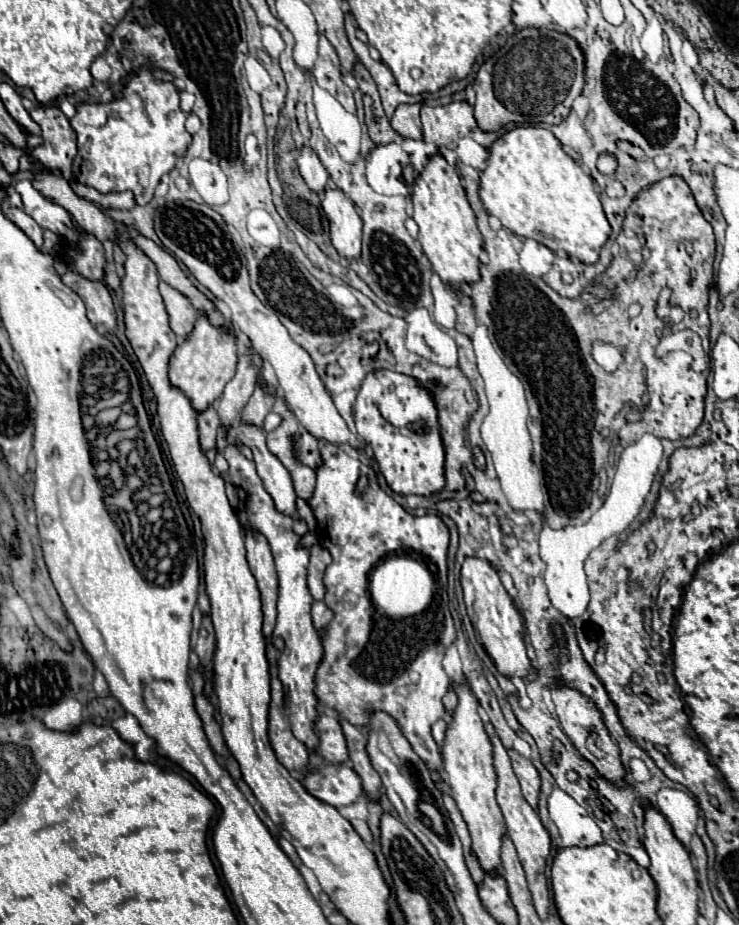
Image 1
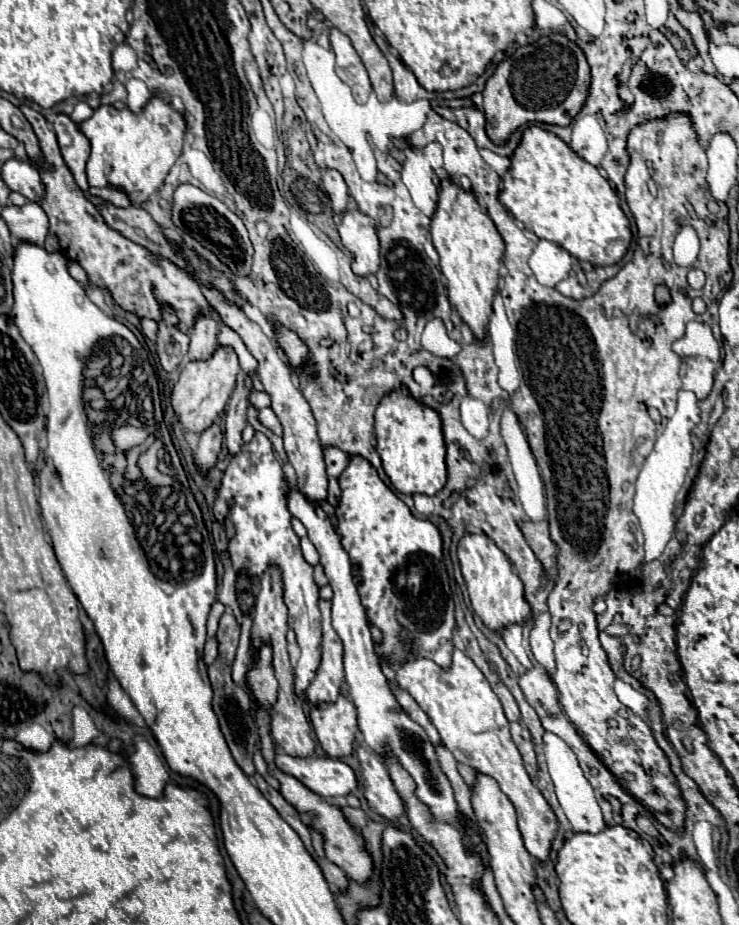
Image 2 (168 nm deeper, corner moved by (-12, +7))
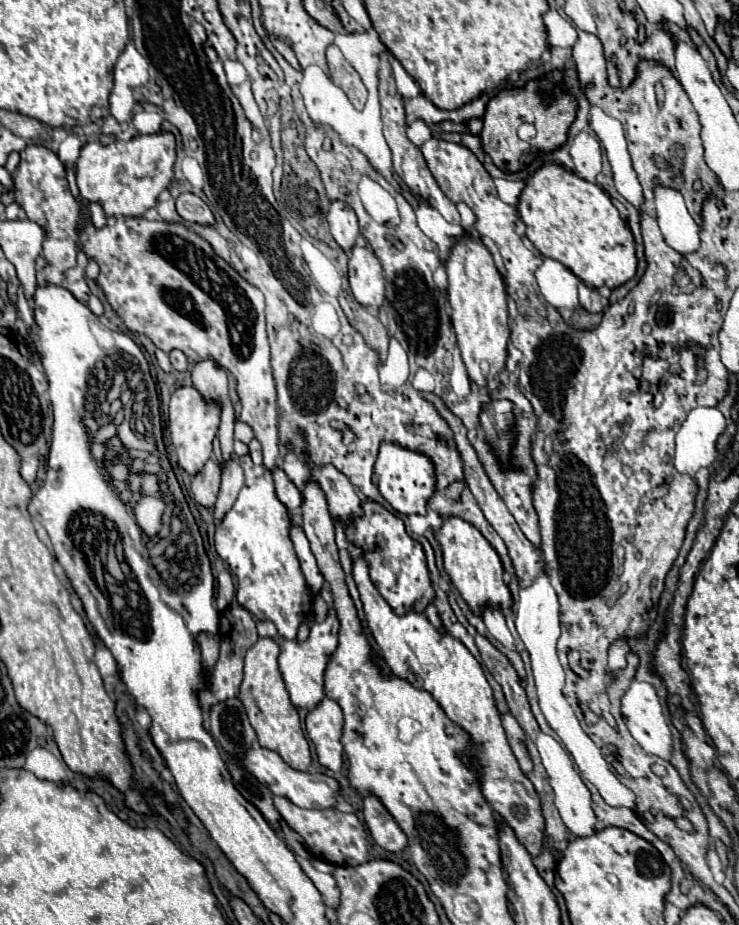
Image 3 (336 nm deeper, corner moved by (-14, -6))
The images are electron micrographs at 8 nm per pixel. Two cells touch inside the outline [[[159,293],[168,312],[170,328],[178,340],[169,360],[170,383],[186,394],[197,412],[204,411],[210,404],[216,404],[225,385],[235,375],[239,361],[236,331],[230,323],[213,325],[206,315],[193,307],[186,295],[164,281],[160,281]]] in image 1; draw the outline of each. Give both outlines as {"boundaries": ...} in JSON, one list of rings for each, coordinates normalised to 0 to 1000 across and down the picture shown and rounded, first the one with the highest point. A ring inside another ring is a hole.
{"boundaries":[[[[217,304],[215,317],[227,337],[230,355],[238,361],[241,370],[245,370],[260,359],[269,337],[252,319],[222,304]]],[[[269,337],[260,359],[241,370],[229,389],[229,409],[233,416],[245,421],[267,445],[276,444],[300,428],[303,418],[318,405],[323,390],[321,361],[313,350],[292,352]]]]}

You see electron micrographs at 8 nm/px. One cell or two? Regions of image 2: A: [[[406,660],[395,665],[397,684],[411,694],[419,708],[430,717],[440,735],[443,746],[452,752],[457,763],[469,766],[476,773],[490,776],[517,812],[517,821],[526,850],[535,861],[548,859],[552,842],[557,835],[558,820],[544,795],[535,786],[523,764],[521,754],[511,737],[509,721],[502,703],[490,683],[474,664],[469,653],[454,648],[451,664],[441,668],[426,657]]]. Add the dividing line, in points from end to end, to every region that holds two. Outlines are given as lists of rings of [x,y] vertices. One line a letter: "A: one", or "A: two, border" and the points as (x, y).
A: one

